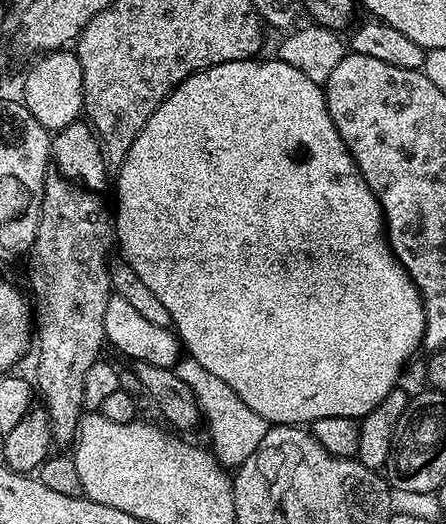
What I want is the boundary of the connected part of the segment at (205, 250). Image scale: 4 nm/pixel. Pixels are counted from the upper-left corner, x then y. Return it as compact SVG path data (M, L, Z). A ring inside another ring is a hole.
M272 56L268 62L259 62L260 60L248 60L245 62L230 62L229 64L217 64L213 68L205 68L201 72L197 72L193 76L189 76L176 90L163 101L153 112L153 116L149 116L149 120L145 124L145 128L137 136L137 140L133 140L133 144L129 148L129 152L125 156L125 160L117 168L119 174L119 187L116 188L115 194L119 197L119 203L113 206L113 221L115 223L115 241L117 250L121 253L122 261L129 264L129 268L133 268L133 272L137 272L137 276L141 278L145 288L149 288L149 292L153 292L153 296L157 296L157 300L161 300L161 304L165 306L165 312L169 312L171 317L171 326L179 336L182 349L186 351L189 358L201 364L206 371L211 372L218 379L223 380L233 392L237 394L257 414L263 417L267 423L278 424L280 426L294 426L296 424L310 424L321 420L325 416L345 416L362 420L369 412L373 412L373 408L377 408L377 404L381 404L381 400L385 400L385 396L389 396L389 392L396 389L399 373L403 370L403 365L411 358L411 353L416 349L420 349L423 341L423 329L427 323L427 317L423 311L423 300L411 277L407 274L406 268L399 262L391 252L388 239L385 237L385 219L381 213L381 207L372 194L367 183L363 180L363 175L355 166L351 154L345 148L345 144L341 140L341 136L337 132L337 128L333 124L333 120L327 111L327 96L322 85L309 80L304 72L299 71L291 64L280 61L278 57Z

